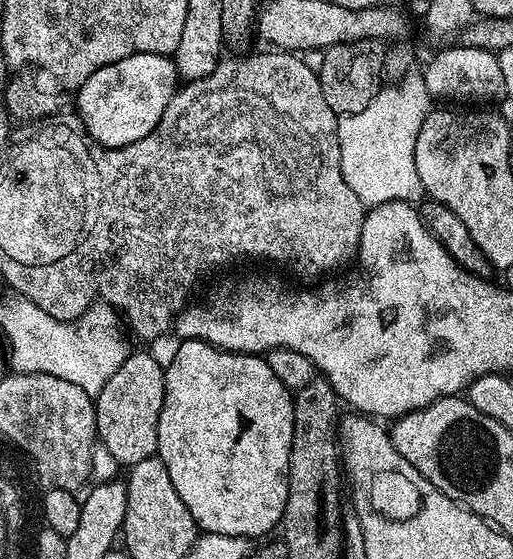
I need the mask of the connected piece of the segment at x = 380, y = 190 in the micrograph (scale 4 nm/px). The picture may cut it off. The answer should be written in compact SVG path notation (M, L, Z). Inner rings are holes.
M411 69L398 82L380 88L369 106L356 115L339 117L338 143L341 147L341 171L345 183L361 201L364 208L379 206L381 203L408 201L416 204L424 198L423 184L416 167L416 141L420 134L421 124L433 107L433 98L425 87L424 77L420 70Z

